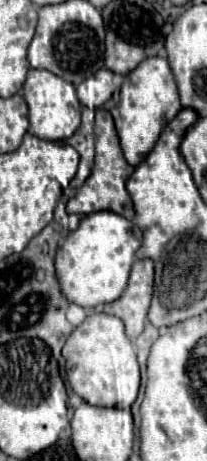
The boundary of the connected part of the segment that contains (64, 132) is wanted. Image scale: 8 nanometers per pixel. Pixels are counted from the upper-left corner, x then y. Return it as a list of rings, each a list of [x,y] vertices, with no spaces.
[[[49,70],[27,72],[27,80],[23,84],[23,98],[29,106],[29,132],[43,140],[67,140],[81,124],[81,104],[77,100],[75,88],[71,82],[55,76]]]

